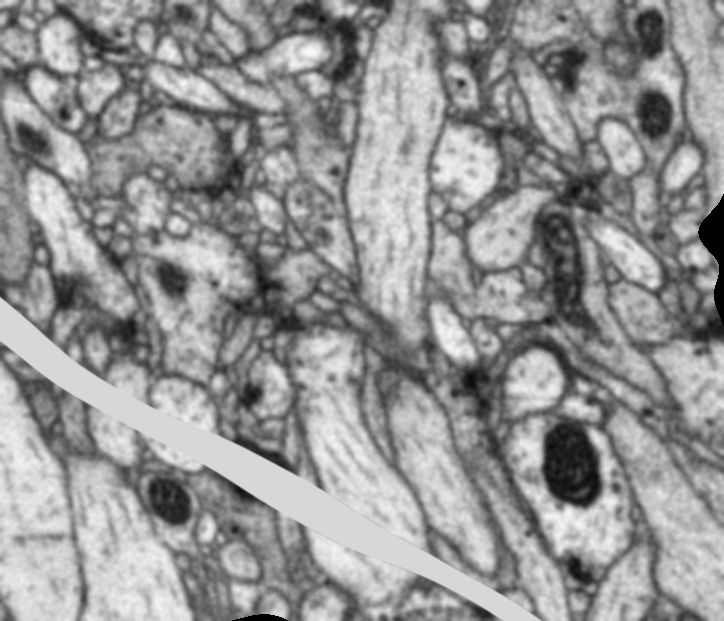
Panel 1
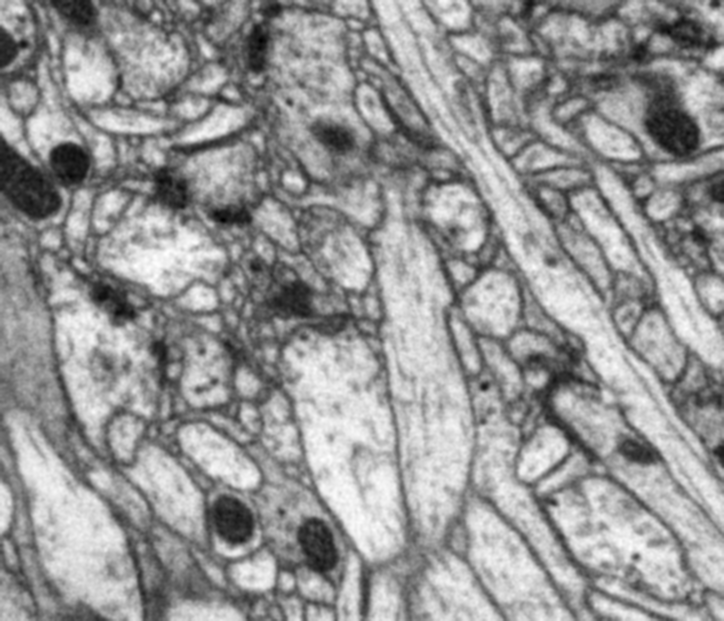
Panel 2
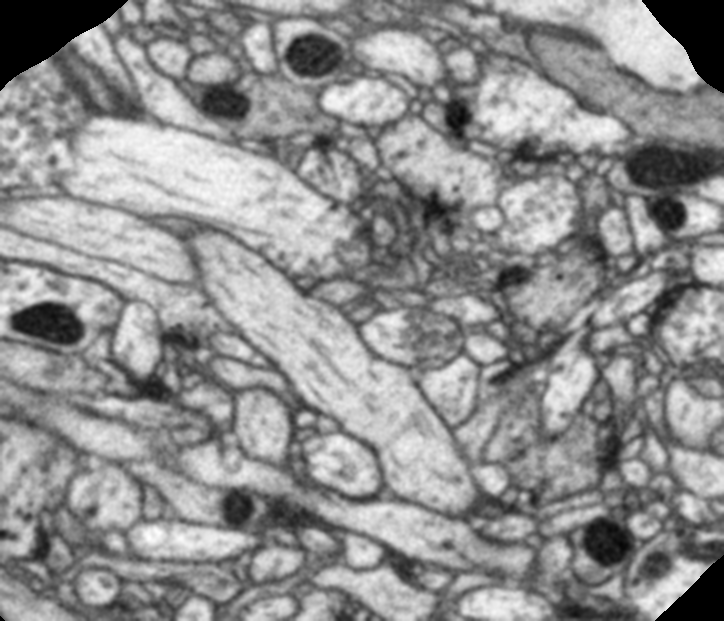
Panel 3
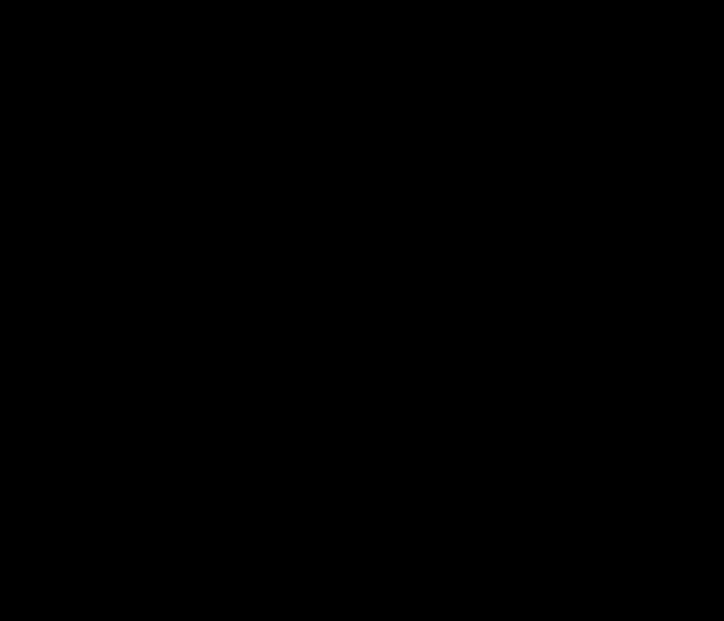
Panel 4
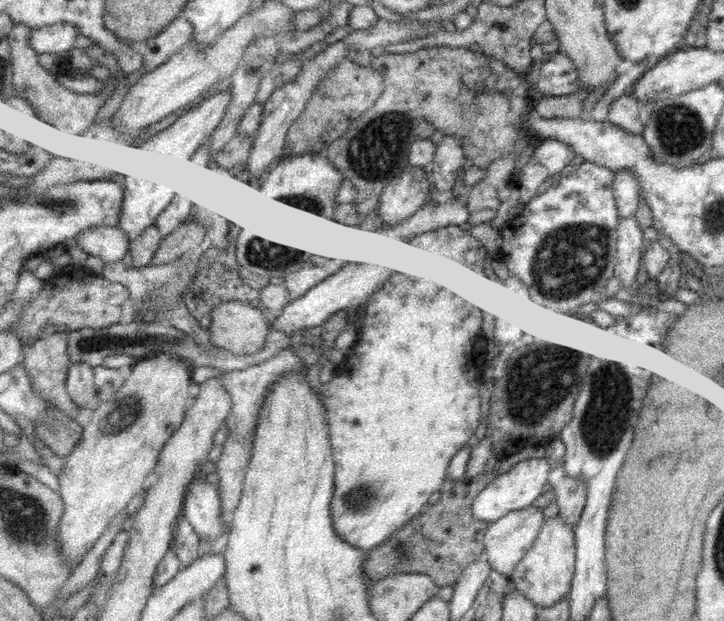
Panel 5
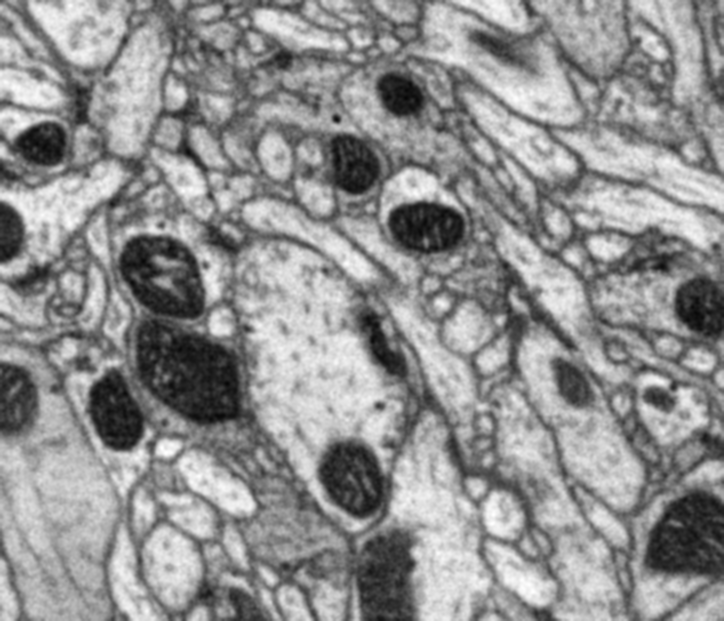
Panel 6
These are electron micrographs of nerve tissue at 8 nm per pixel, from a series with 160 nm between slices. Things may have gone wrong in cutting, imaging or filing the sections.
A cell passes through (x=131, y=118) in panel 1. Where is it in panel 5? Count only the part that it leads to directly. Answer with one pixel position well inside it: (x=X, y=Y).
(x=629, y=260)

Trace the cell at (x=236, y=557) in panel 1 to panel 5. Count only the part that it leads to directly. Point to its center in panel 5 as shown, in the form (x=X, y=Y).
(x=396, y=597)

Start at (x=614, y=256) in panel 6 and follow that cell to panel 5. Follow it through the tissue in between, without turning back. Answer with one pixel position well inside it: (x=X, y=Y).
(x=112, y=244)

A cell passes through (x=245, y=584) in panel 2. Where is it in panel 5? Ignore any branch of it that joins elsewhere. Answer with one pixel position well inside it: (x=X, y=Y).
(x=519, y=614)

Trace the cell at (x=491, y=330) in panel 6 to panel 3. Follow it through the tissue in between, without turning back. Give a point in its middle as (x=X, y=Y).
(x=262, y=426)

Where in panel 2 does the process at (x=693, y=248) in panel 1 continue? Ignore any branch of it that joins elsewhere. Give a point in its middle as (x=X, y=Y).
(x=712, y=290)

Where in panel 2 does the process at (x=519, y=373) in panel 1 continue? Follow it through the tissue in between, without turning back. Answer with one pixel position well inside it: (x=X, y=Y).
(x=545, y=448)

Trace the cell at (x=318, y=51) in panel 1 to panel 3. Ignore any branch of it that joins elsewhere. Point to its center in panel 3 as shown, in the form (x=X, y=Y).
(x=573, y=377)

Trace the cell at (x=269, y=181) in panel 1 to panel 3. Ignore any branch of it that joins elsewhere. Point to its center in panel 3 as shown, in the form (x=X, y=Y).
(x=485, y=349)

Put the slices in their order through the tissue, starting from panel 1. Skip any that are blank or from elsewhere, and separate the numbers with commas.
1, 3, 2, 5, 6

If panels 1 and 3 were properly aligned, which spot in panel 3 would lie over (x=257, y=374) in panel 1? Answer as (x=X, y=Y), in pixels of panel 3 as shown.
(x=340, y=183)

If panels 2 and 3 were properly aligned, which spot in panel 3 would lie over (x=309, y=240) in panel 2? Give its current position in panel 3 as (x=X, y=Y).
(x=448, y=326)

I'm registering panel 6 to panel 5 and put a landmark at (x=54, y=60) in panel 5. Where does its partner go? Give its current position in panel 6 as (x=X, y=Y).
(x=676, y=76)

